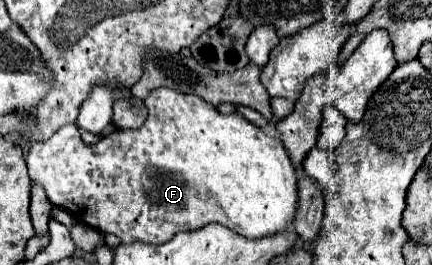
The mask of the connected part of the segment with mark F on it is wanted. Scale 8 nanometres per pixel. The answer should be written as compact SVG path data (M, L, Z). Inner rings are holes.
M157 87L155 91L151 91L151 95L145 99L145 105L147 105L149 115L147 115L147 121L137 131L113 131L111 135L103 137L95 145L87 145L79 137L79 131L77 131L75 125L65 125L51 139L47 139L45 143L33 143L31 149L29 149L29 155L27 155L29 177L45 187L47 197L55 207L61 207L61 209L69 211L75 219L79 219L79 223L85 223L89 227L97 227L95 231L99 231L103 235L107 235L107 233L117 235L121 239L121 243L141 241L141 243L161 245L161 243L167 243L179 231L201 229L209 223L221 223L221 225L229 227L231 231L235 231L243 237L249 237L249 239L281 233L281 231L291 227L293 217L295 217L295 209L297 209L297 175L295 175L295 167L291 165L291 159L289 159L289 155L287 155L287 151L285 151L285 147L283 147L283 143L277 135L267 133L265 129L249 123L237 111L229 113L229 115L223 115L215 107L211 107L211 103L207 103L205 99L199 99L197 95L171 91L169 87Z

